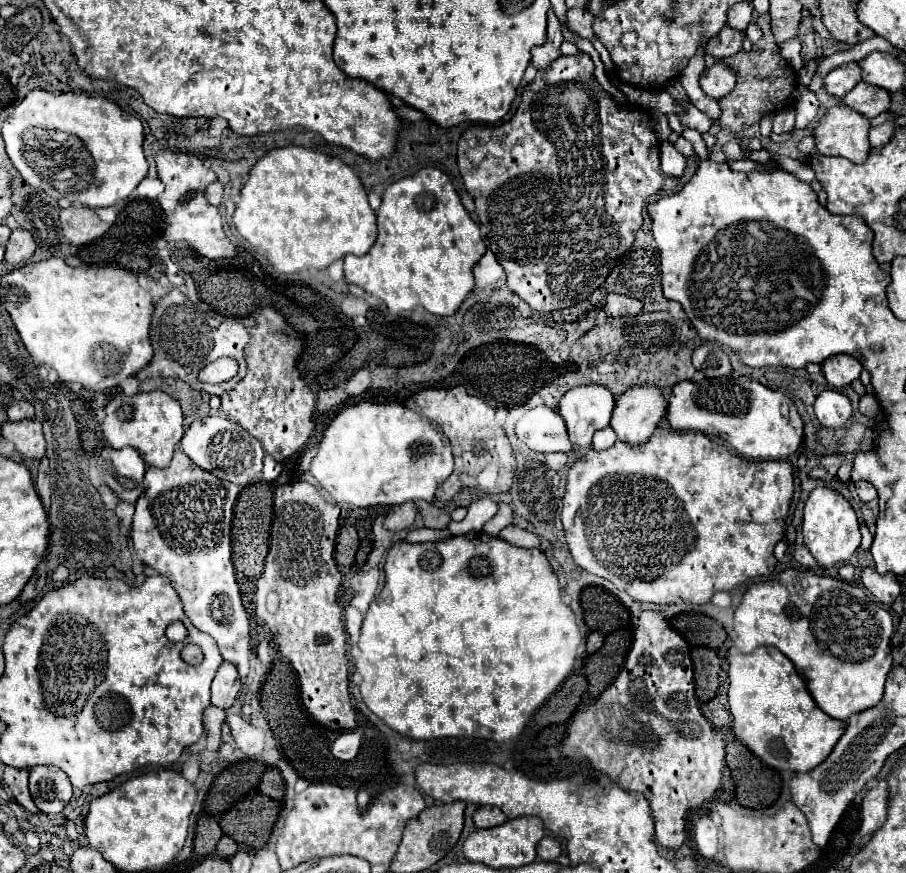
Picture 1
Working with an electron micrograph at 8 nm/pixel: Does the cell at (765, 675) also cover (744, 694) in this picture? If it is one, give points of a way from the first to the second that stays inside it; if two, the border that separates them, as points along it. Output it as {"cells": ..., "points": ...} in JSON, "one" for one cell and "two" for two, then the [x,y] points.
{"cells":"one","points":[[759,682]]}

